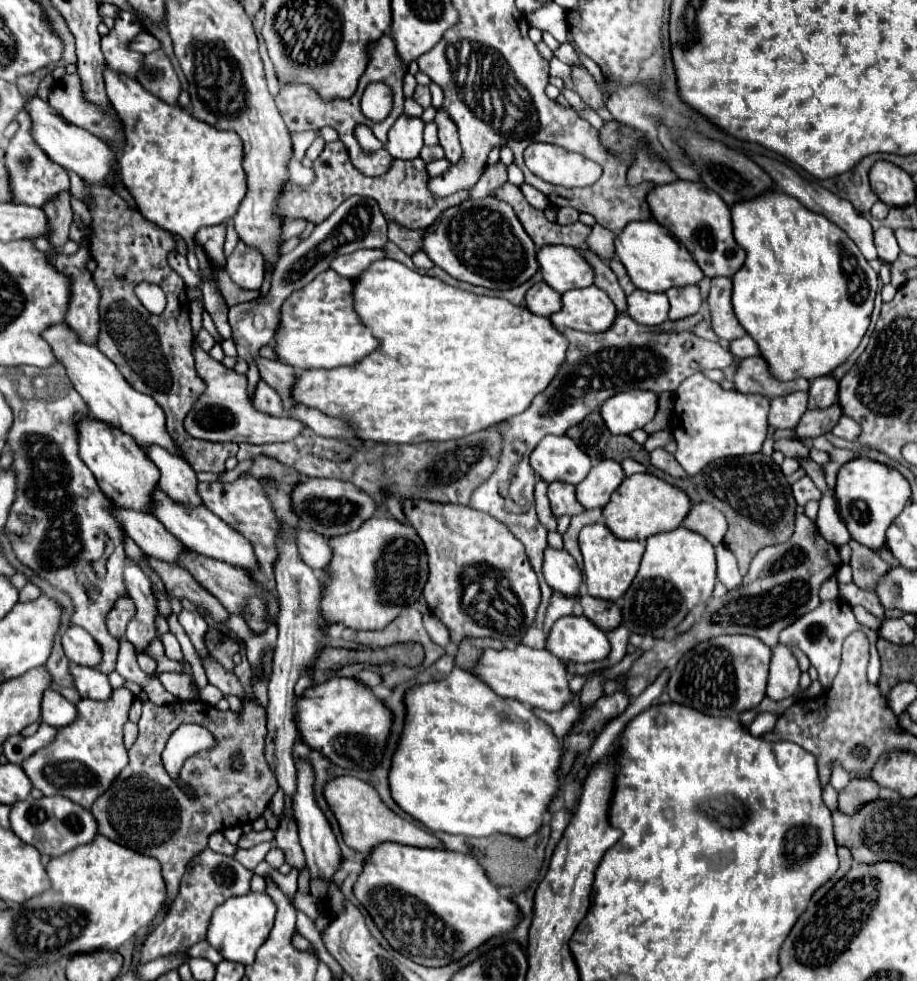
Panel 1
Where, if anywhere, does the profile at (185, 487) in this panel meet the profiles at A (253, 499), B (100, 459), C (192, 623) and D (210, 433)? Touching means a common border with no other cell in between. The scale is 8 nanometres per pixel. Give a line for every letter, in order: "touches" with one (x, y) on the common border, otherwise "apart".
A: touches (199, 493)
B: touches (155, 466)
C: apart
D: apart

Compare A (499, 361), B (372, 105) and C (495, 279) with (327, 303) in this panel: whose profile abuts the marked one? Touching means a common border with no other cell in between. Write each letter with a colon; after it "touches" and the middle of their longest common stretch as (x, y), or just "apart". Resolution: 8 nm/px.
A: touches (364, 327)
B: apart
C: apart

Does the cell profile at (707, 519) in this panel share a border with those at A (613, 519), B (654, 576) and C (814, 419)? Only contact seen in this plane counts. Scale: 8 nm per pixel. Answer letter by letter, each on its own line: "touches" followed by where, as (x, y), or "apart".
A: touches (686, 514)
B: touches (699, 534)
C: apart

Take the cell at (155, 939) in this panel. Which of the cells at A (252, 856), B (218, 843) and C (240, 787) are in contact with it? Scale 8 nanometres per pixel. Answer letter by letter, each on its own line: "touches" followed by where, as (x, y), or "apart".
A: touches (241, 863)
B: touches (219, 852)
C: touches (178, 887)

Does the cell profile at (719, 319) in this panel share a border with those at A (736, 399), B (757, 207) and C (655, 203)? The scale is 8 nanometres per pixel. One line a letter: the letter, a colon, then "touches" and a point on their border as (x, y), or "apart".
A: apart
B: touches (733, 309)
C: touches (722, 276)

